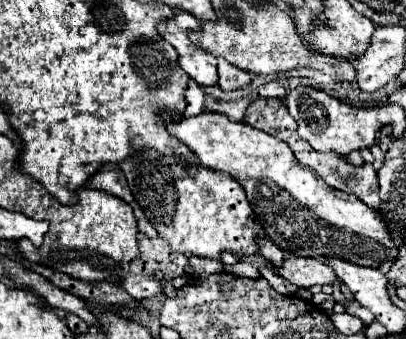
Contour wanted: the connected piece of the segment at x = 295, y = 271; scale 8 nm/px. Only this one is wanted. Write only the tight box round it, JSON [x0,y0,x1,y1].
[277,256,335,288]

